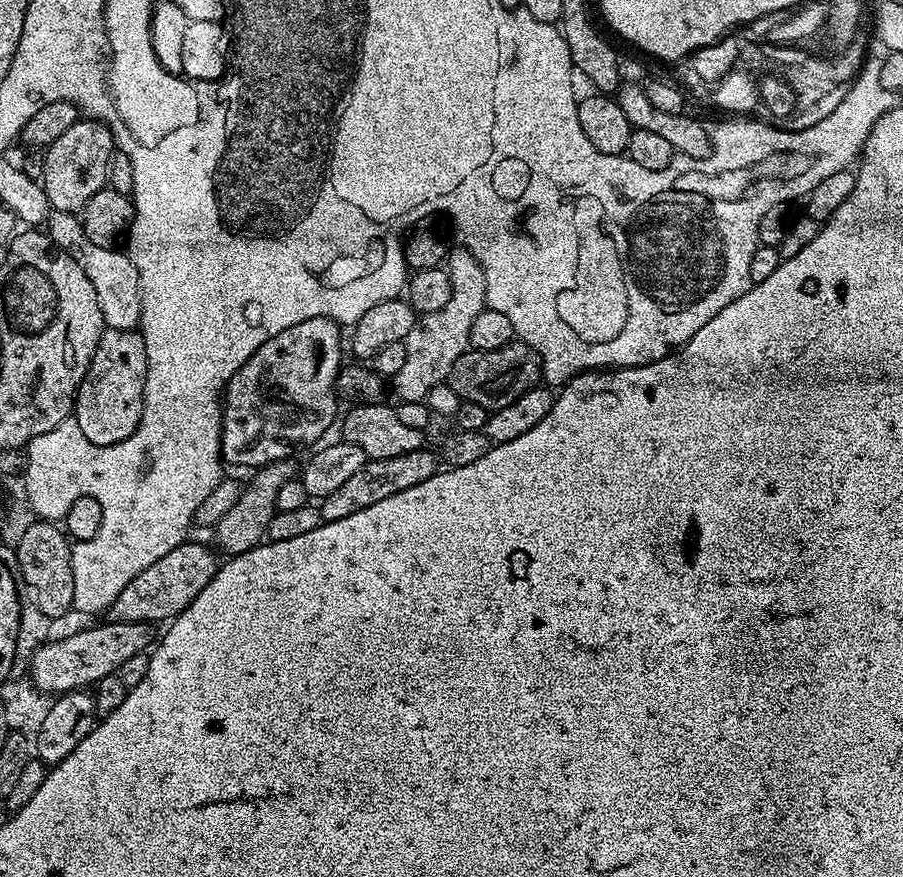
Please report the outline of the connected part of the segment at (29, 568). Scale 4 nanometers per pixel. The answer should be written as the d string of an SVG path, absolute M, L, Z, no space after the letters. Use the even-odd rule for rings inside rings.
M35 520L15 546L23 585L31 592L40 610L51 620L57 620L73 609L74 578L71 545L67 533L57 523Z

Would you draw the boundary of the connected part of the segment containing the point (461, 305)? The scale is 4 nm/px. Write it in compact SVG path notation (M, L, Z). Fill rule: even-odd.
M456 246L449 251L446 261L446 271L450 278L450 299L446 301L446 306L438 310L432 316L420 316L417 319L414 330L403 340L406 346L406 362L402 370L398 370L396 376L391 377L390 388L396 391L396 400L400 402L425 402L428 399L430 390L434 386L445 383L458 358L463 352L469 351L468 343L470 342L470 326L478 314L486 307L486 274L482 274L482 266L474 254L470 254L467 248Z

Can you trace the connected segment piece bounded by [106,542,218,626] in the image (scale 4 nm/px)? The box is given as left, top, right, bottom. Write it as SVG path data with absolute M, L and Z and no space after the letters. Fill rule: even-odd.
M185 542L170 550L170 554L162 554L154 566L146 566L138 578L132 579L122 589L122 594L118 594L118 598L114 598L114 602L106 609L107 623L130 622L152 626L155 620L171 622L178 614L182 614L182 610L186 610L186 606L190 606L190 602L202 594L206 582L214 578L218 567L215 551L212 553L204 544L192 543Z

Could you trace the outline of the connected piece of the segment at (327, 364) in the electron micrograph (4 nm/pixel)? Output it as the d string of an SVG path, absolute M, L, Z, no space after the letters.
M325 316L322 318L308 318L306 322L298 322L298 326L290 326L286 330L282 330L282 334L274 334L274 338L270 338L270 342L258 346L256 353L228 379L228 386L222 393L224 429L220 435L220 454L225 465L245 464L248 470L255 470L275 460L287 460L295 457L297 455L295 452L299 448L304 448L307 444L314 443L315 440L321 439L320 441L323 441L325 439L323 436L327 434L328 427L336 420L336 404L338 405L335 390L336 374L342 367L342 361L340 361L340 332L342 332L341 325Z

